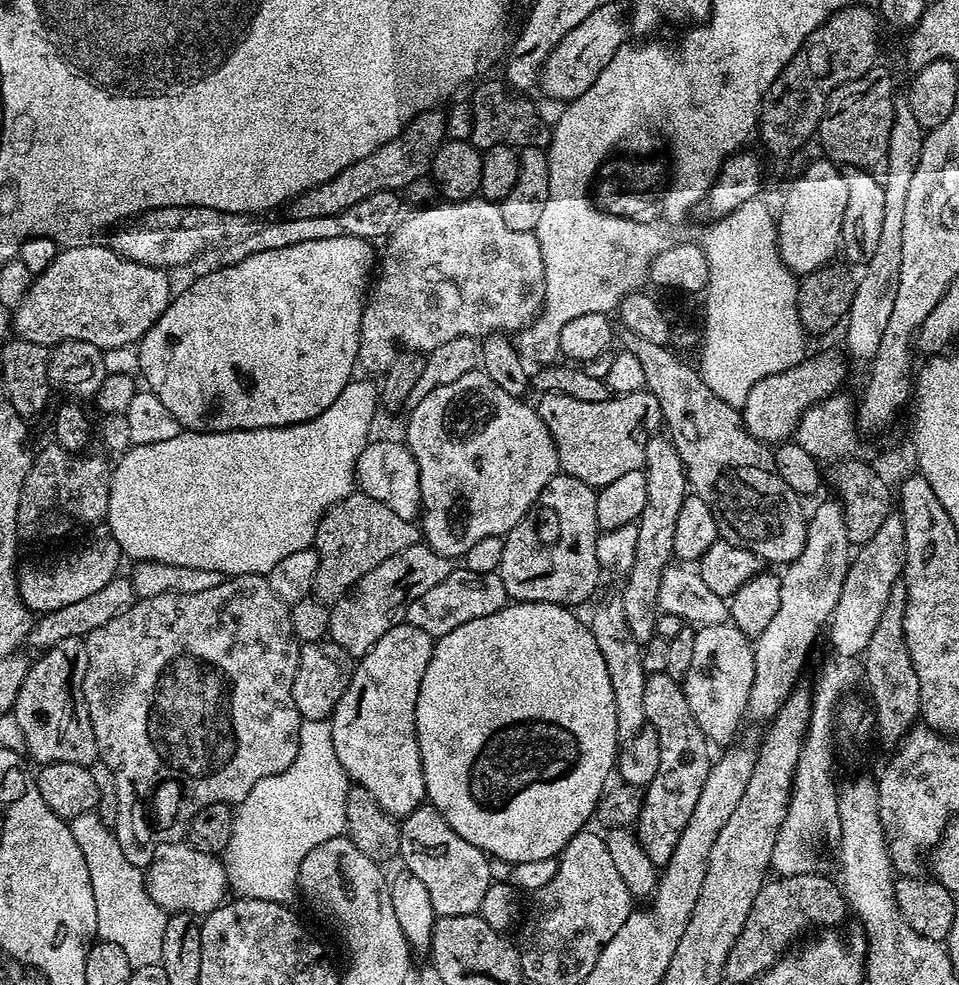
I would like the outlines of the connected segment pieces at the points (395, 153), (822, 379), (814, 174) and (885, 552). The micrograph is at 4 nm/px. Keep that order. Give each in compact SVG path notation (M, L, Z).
M431 110L415 116L405 128L401 128L399 134L390 138L374 154L366 154L358 162L346 166L334 178L306 190L301 196L294 196L290 201L291 218L330 218L340 217L347 208L354 206L354 202L362 202L370 194L379 192L396 192L415 180L420 180L429 175L432 160L436 157L436 151L444 143L444 112Z
M820 352L817 356L809 355L790 370L770 374L770 378L762 378L762 382L756 382L750 394L746 394L746 402L742 409L744 429L769 446L787 441L795 433L802 414L810 410L810 406L841 391L840 383L844 380L845 360L845 357L841 356L835 356L832 352Z
M819 158L788 188L784 209L778 212L776 220L776 245L780 257L797 277L816 272L823 264L831 264L837 259L842 248L842 226L846 214L846 178L843 171L827 158Z
M893 514L882 522L878 534L870 542L855 549L851 564L848 565L846 582L842 582L842 594L838 606L834 606L832 618L828 622L826 638L832 642L832 648L840 656L863 657L874 630L880 621L886 602L890 602L890 586L904 575L906 562L906 526L898 514Z

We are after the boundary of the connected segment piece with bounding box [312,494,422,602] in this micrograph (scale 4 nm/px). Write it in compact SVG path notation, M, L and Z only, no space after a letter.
M363 494L340 500L324 513L318 522L316 543L318 574L312 591L317 600L335 602L347 594L378 562L386 562L394 554L421 543L422 533L413 521L398 518L390 506Z

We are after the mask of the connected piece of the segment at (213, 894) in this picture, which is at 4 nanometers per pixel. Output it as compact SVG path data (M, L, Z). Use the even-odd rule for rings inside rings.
M185 841L163 843L156 847L144 873L147 893L167 912L191 912L205 916L219 908L228 894L228 876L223 861L217 855L200 851Z

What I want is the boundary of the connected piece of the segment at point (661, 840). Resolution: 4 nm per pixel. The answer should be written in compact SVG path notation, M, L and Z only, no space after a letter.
M667 672L648 675L642 706L646 710L646 723L658 730L662 755L661 762L658 762L658 774L654 774L654 782L643 789L644 804L634 823L634 831L642 850L652 863L663 866L674 854L674 846L690 822L694 806L698 806L698 794L702 794L702 786L706 786L714 756L708 753L708 737L698 726L694 714L690 714L690 702L686 702L681 681L670 678Z

